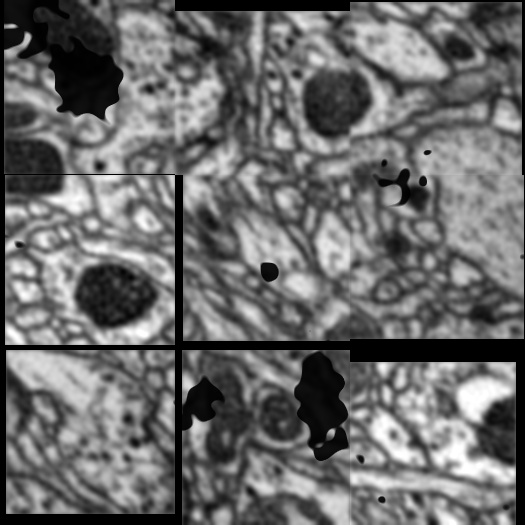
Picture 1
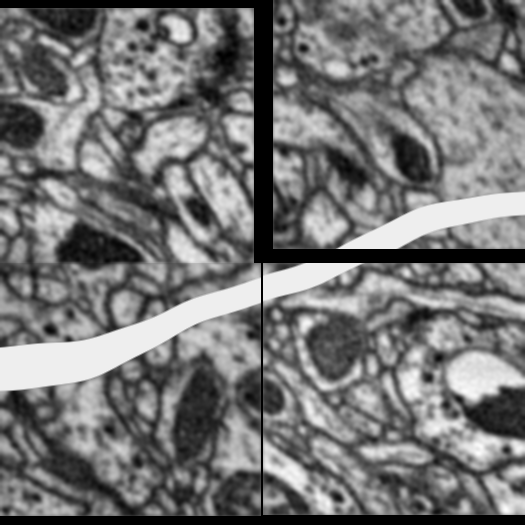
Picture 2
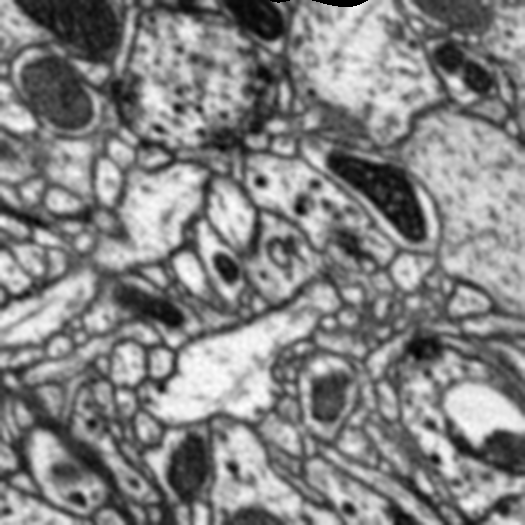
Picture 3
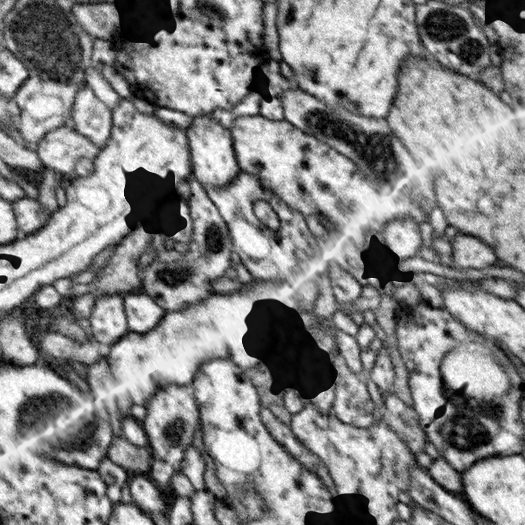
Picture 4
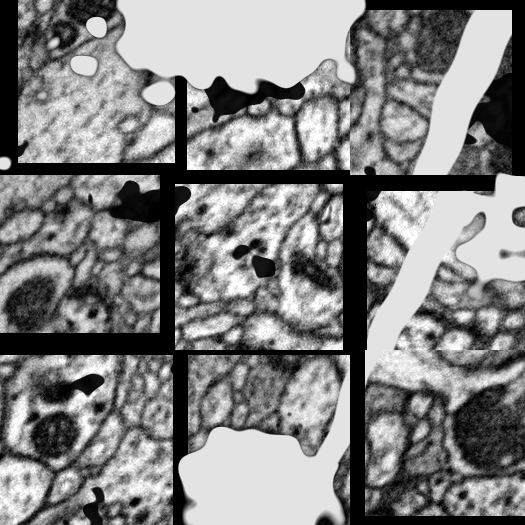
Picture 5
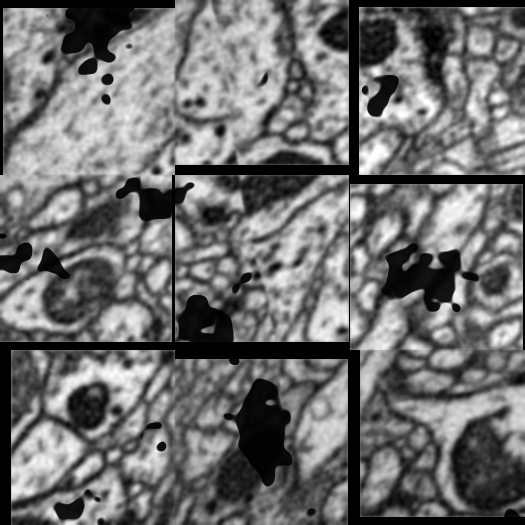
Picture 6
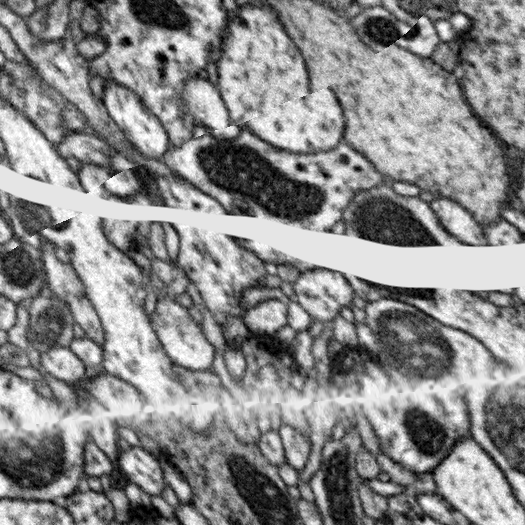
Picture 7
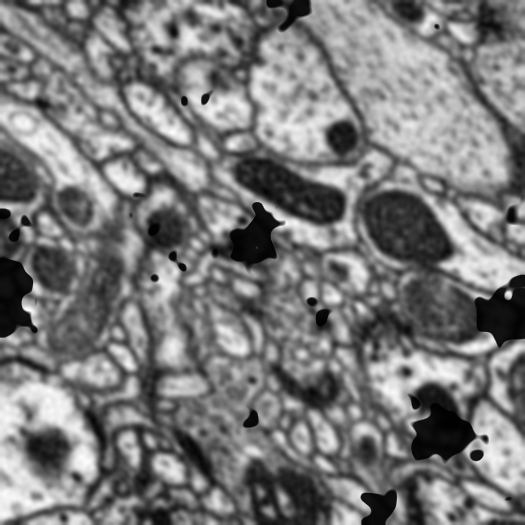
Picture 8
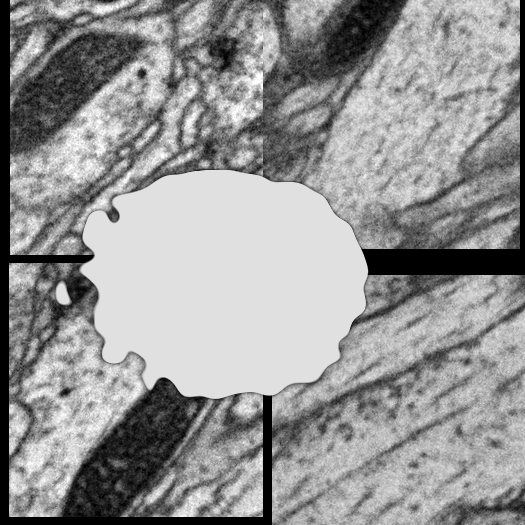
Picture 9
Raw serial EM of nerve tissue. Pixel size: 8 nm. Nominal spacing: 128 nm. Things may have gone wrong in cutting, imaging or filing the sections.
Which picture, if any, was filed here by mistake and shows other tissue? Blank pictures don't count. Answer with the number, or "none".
9

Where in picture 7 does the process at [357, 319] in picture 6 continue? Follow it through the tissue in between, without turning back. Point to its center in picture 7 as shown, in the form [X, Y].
[184, 341]

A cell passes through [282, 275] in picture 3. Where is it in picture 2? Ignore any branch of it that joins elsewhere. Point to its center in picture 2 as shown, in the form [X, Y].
[286, 167]

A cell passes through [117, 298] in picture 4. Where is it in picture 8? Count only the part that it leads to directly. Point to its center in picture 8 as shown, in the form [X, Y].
[97, 371]

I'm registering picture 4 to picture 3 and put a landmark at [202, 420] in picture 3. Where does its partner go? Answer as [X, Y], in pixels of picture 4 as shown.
[197, 368]

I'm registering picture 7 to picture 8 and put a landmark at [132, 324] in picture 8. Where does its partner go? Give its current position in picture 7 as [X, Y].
[97, 331]

